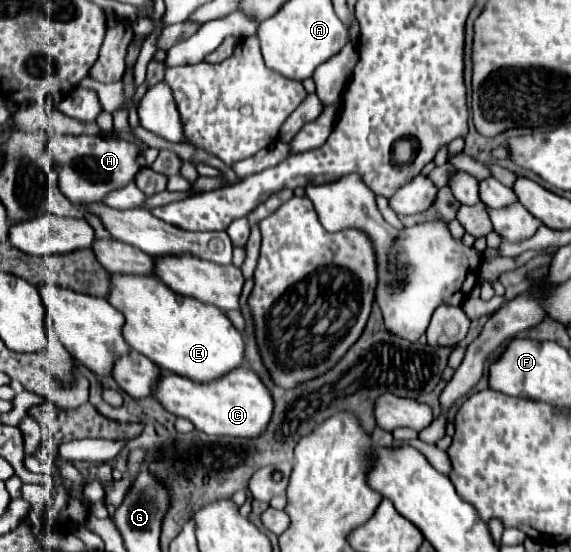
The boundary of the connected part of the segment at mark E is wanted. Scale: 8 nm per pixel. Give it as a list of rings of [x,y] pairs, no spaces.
[[[116,273],[112,275],[112,281],[114,285],[108,301],[126,317],[122,329],[126,343],[138,353],[152,359],[162,371],[172,371],[176,375],[192,379],[194,383],[212,383],[244,363],[244,339],[220,309],[214,309],[212,305],[198,305],[198,301],[190,301],[188,297],[178,297],[178,293],[166,287],[162,281],[150,281],[150,277],[118,277]]]

